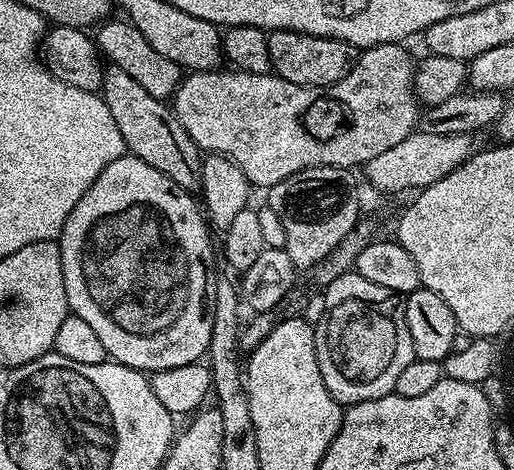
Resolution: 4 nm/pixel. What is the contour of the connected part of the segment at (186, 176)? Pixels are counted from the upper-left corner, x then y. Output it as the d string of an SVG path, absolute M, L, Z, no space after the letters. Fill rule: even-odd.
M112 64L105 66L99 93L123 136L126 151L132 157L151 164L151 168L159 168L159 172L175 180L179 188L190 192L200 191L203 152L195 140L187 136L187 128L179 124L172 109L162 99L150 96L136 80L131 80L128 72Z

